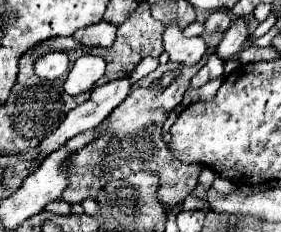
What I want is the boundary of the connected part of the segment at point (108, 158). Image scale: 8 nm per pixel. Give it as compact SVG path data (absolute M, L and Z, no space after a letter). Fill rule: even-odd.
M209 49L205 57L193 67L169 61L165 65L159 65L141 81L133 83L127 99L119 107L115 107L115 111L111 111L111 115L99 125L107 127L107 135L103 135L103 139L97 139L95 143L87 143L87 147L83 147L83 151L79 151L75 159L71 159L71 167L67 167L67 191L63 191L61 199L67 203L81 203L85 197L97 197L97 193L113 179L127 179L137 171L153 171L161 177L161 187L157 193L165 209L183 203L185 197L195 189L203 165L185 165L175 159L167 149L167 143L161 139L161 127L169 113L181 103L183 93L189 89L191 77L203 67L203 63L207 63L207 57L211 53L213 51Z

